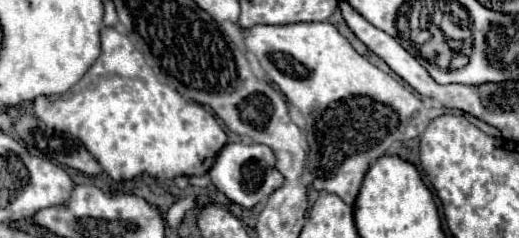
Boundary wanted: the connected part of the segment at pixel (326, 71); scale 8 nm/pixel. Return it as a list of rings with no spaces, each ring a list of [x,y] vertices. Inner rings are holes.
[[[331,23],[253,25],[239,31],[243,35],[247,51],[259,59],[259,65],[267,71],[271,81],[281,89],[287,101],[291,101],[305,117],[309,145],[313,143],[319,147],[307,153],[309,163],[317,171],[313,187],[317,191],[339,195],[347,205],[355,203],[369,165],[377,161],[393,143],[419,137],[435,117],[447,113],[463,115],[461,111],[425,109],[421,99],[415,93],[407,91],[395,77],[383,73],[365,57],[359,57],[349,45],[349,41],[343,35],[339,35],[339,31]]]

